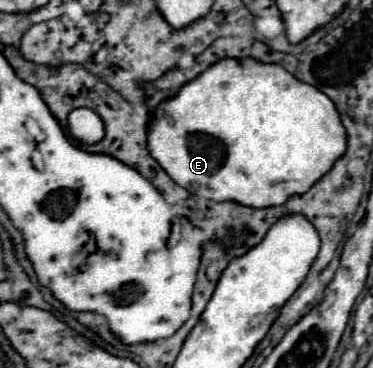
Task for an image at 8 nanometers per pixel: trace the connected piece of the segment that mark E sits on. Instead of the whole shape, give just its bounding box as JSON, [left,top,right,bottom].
[148,58,346,208]

